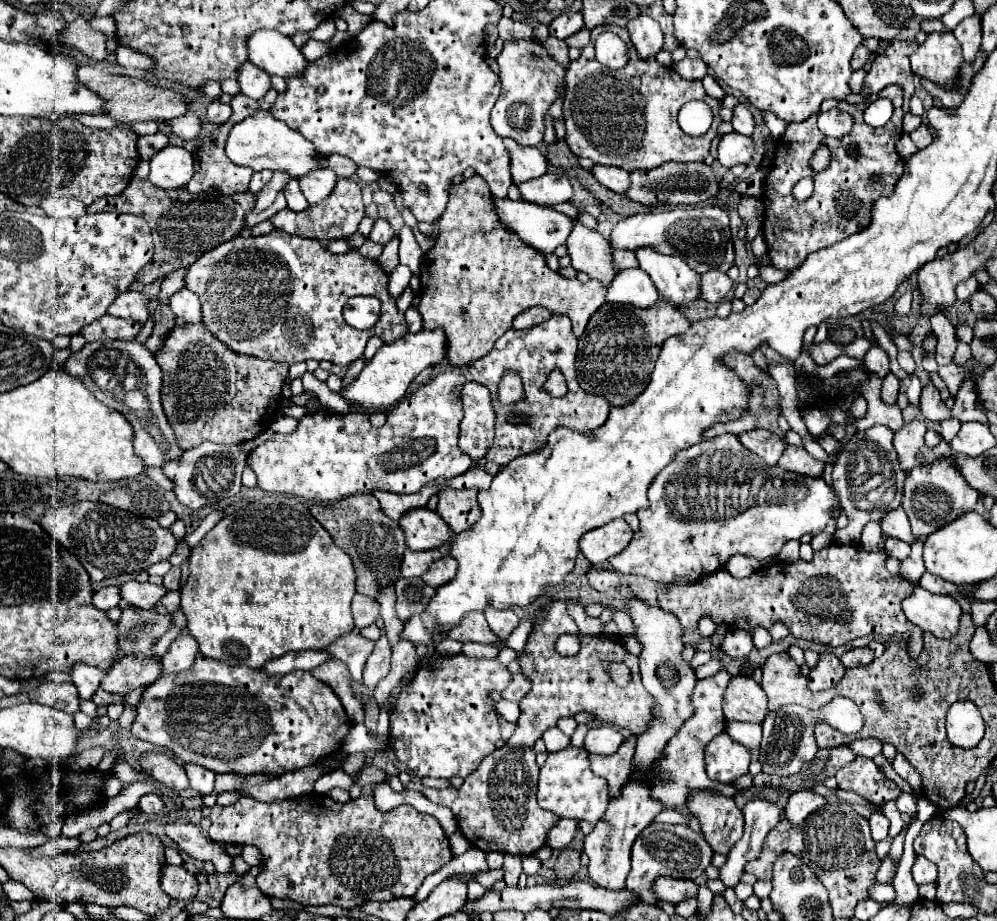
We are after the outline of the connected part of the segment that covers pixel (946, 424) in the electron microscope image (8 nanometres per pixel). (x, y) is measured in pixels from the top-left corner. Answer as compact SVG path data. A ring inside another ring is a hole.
M948 418L948 420L942 420L940 422L940 434L944 436L944 440L946 442L950 442L956 434L958 434L958 430L960 430L960 422L956 420L956 418Z

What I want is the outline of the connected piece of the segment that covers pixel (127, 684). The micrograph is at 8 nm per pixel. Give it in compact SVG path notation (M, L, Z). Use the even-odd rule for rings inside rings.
M154 658L144 660L124 660L124 664L116 664L112 672L100 682L100 688L110 694L128 694L134 688L148 686L156 678L160 678L160 662Z

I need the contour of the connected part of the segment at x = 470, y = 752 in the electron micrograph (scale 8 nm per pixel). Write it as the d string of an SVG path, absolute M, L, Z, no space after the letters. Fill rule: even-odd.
M462 654L452 656L452 658L430 658L430 660L422 660L422 662L420 662L420 668L418 668L418 672L416 672L416 676L414 676L414 680L410 682L408 688L404 688L404 690L400 692L398 702L396 702L394 710L392 710L392 728L390 728L390 732L388 732L388 744L390 744L392 752L396 754L396 758L398 758L400 762L404 762L404 764L408 766L408 770L410 770L412 776L420 776L420 778L424 778L424 776L430 776L430 778L454 778L454 776L460 776L460 778L466 778L466 776L472 774L472 772L480 766L480 762L498 746L498 740L500 740L500 726L498 726L498 720L496 720L496 712L494 712L494 708L492 708L492 702L494 702L494 700L488 696L488 690L500 692L500 690L504 690L504 688L508 686L508 682L510 682L510 676L508 676L506 666L500 664L500 662L496 662L496 660L468 660L468 658L464 658Z

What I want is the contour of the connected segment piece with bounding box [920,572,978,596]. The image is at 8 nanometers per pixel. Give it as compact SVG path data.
M924 572L924 576L920 578L920 586L932 594L950 594L950 596L956 596L956 594L964 594L964 596L972 596L976 592L978 586L956 586L956 584L948 584L946 580L930 574L930 572Z

